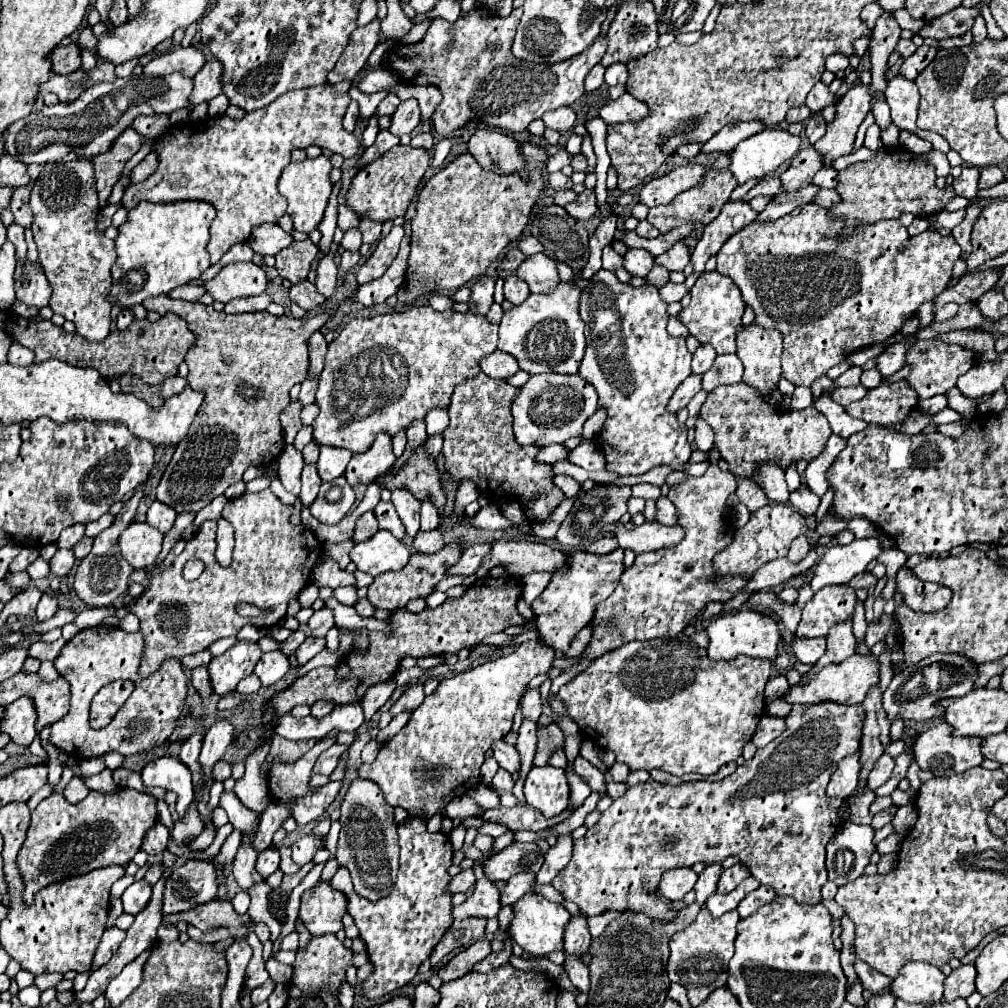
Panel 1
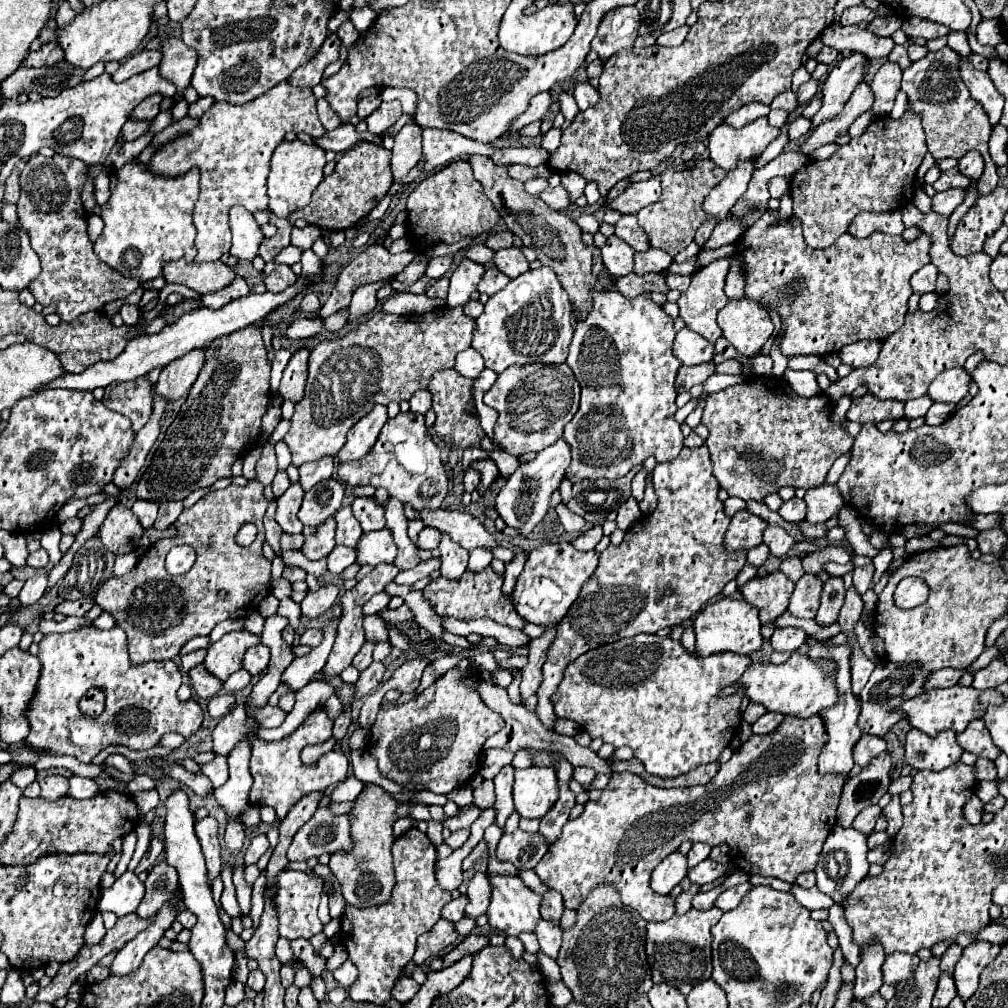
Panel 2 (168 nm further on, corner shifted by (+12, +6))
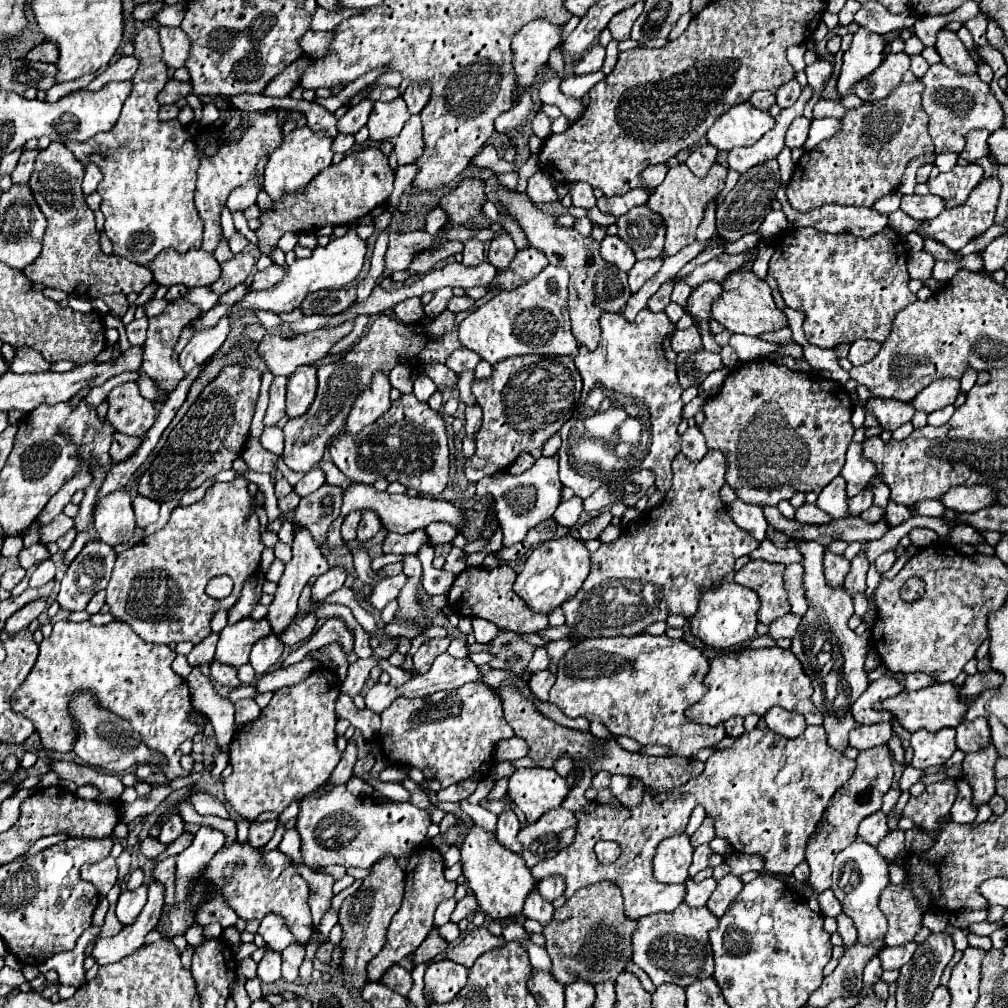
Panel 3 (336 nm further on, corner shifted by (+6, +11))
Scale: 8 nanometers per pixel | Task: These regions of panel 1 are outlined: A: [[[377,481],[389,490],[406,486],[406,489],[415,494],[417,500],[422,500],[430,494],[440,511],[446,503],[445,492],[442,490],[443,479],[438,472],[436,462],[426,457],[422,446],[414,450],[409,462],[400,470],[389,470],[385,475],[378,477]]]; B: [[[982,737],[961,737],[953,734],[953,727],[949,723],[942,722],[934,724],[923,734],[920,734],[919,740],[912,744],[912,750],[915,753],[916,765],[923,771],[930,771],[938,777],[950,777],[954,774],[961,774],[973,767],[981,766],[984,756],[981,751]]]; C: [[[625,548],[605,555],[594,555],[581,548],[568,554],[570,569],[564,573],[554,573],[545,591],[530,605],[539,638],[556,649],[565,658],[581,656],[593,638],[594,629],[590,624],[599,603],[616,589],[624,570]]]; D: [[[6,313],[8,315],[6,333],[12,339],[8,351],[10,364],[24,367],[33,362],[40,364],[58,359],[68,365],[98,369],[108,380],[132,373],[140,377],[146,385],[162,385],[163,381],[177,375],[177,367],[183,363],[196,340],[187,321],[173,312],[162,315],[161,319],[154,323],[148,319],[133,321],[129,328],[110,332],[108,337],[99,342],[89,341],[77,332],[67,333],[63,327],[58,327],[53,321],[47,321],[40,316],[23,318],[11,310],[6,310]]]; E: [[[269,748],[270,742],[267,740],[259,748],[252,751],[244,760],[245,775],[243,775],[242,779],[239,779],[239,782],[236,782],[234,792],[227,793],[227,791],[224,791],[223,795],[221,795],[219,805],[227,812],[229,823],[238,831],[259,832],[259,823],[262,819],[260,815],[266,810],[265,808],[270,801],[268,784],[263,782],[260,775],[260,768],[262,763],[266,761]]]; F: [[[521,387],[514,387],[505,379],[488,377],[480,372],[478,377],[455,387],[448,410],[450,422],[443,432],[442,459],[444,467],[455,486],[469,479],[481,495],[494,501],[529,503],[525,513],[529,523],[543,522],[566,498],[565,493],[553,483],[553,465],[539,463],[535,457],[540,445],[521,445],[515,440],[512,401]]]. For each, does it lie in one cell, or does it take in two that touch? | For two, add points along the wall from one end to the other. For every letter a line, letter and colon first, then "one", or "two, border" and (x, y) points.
A: one
B: one
C: two, border (589, 624), (584, 626), (574, 636), (570, 647), (563, 655)
D: two, border (12, 342), (16, 340), (24, 344), (33, 353), (34, 361)
E: two, border (234, 792), (243, 804), (260, 814)
F: one

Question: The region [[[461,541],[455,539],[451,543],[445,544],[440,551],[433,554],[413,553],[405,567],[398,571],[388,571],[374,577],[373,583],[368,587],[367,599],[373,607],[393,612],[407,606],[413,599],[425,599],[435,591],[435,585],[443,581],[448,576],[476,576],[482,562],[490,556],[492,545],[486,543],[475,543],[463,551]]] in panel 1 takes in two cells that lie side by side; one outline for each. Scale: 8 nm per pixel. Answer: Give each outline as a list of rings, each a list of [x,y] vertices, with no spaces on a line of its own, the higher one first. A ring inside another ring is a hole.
[[[455,539],[433,554],[412,552],[409,562],[402,569],[388,571],[374,577],[375,580],[368,587],[367,599],[369,599],[369,603],[375,608],[393,612],[405,608],[407,603],[413,599],[429,597],[435,591],[435,585],[446,579],[453,565],[461,560],[461,556],[463,556],[461,543],[459,539]]]
[[[488,542],[475,543],[467,547],[463,551],[461,560],[456,562],[453,568],[450,569],[450,572],[448,572],[448,576],[476,576],[478,569],[482,566],[482,562],[486,560],[487,556],[490,556],[491,549],[492,545]]]

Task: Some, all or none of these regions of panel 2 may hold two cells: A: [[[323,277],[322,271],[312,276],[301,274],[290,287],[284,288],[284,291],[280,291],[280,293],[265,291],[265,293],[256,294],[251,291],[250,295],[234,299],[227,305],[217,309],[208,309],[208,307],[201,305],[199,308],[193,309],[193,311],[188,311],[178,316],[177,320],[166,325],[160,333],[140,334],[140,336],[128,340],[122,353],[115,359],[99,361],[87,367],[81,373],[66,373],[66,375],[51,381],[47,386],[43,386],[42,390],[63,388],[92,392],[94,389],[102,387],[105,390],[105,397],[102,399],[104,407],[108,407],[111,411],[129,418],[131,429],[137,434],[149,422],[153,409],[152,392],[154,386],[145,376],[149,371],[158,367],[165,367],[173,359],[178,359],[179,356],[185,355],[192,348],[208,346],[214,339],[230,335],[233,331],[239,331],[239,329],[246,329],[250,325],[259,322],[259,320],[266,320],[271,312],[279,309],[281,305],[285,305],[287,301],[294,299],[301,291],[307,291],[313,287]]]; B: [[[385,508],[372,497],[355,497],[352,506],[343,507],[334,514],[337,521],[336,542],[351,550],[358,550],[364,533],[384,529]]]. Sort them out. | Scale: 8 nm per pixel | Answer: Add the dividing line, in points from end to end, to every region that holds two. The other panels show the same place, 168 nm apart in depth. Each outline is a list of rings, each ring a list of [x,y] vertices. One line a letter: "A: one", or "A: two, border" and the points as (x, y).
A: two, border (144, 376), (139, 376), (129, 381), (111, 382), (104, 388)
B: two, border (352, 506), (352, 514), (364, 532)

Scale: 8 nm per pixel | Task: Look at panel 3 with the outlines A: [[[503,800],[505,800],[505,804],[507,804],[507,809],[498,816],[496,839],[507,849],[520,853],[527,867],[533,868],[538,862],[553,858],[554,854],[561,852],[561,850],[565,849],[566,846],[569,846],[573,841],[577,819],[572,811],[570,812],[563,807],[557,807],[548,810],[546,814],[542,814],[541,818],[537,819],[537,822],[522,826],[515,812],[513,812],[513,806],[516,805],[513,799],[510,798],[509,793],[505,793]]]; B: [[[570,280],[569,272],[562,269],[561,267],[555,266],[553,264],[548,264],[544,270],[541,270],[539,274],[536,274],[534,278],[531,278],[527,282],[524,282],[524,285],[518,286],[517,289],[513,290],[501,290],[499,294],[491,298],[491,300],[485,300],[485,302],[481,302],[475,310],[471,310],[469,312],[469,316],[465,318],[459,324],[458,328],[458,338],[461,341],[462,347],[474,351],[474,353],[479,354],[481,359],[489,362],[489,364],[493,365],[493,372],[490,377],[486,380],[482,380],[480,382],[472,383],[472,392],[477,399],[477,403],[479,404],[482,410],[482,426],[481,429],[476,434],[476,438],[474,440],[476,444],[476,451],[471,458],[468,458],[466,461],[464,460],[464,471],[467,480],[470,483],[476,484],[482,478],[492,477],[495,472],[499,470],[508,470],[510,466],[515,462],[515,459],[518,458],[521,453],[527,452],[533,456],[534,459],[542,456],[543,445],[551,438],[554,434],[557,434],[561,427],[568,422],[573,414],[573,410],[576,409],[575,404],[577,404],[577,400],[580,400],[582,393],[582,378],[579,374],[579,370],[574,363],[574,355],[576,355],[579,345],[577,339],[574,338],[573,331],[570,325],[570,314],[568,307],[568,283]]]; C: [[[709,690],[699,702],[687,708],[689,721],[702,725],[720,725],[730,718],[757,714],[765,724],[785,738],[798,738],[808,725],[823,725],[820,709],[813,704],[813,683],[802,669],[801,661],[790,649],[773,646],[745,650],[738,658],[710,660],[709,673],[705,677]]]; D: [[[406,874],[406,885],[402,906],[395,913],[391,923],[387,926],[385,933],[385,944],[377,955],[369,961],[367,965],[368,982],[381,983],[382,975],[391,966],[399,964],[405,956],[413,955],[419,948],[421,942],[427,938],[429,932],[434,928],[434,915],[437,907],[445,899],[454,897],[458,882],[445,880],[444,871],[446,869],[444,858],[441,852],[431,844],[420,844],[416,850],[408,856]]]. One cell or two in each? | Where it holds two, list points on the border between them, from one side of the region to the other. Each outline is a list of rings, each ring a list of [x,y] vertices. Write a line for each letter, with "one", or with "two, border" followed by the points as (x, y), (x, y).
A: two, border (522, 826), (516, 833), (516, 839), (521, 846), (521, 853)
B: two, border (572, 358), (569, 355), (543, 356), (537, 353), (528, 353), (506, 357), (493, 365)
C: two, border (764, 717), (773, 706), (779, 706), (787, 710), (797, 711), (808, 724)
D: one

